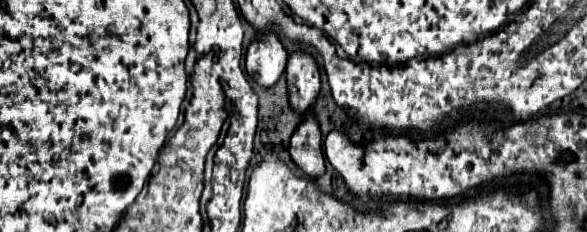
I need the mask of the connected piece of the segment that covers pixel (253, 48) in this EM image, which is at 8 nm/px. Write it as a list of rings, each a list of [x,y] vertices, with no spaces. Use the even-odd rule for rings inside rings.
[[[274,31],[264,33],[248,45],[246,71],[262,87],[272,87],[286,69],[288,53]]]

